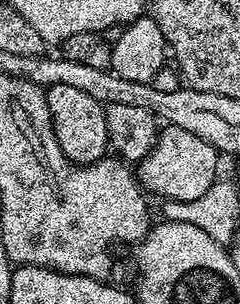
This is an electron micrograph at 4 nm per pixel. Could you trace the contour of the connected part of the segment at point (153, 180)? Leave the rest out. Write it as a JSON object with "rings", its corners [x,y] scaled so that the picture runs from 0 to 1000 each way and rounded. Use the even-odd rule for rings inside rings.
{"rings":[[[692,411],[658,438],[654,470],[629,500],[567,549],[571,595],[625,641],[658,638],[671,651],[708,651],[738,671],[783,671],[829,658],[908,595],[904,520],[913,500],[863,461],[779,434],[779,421]]]}

